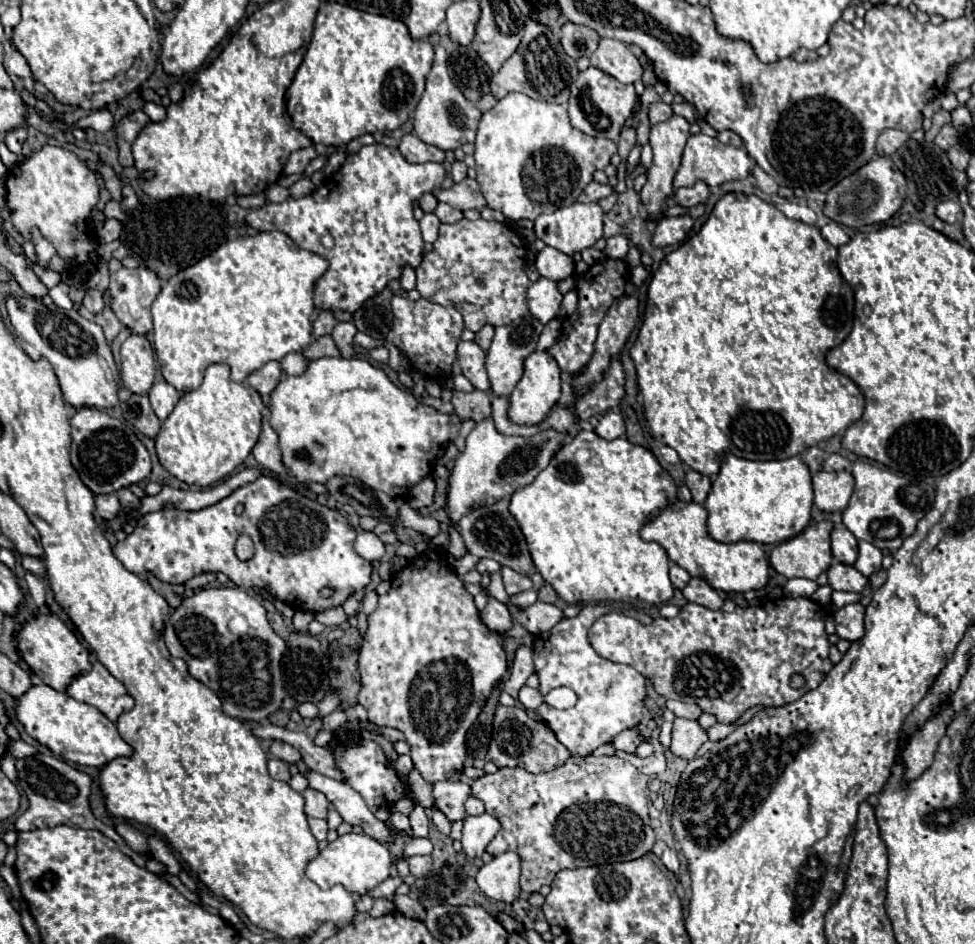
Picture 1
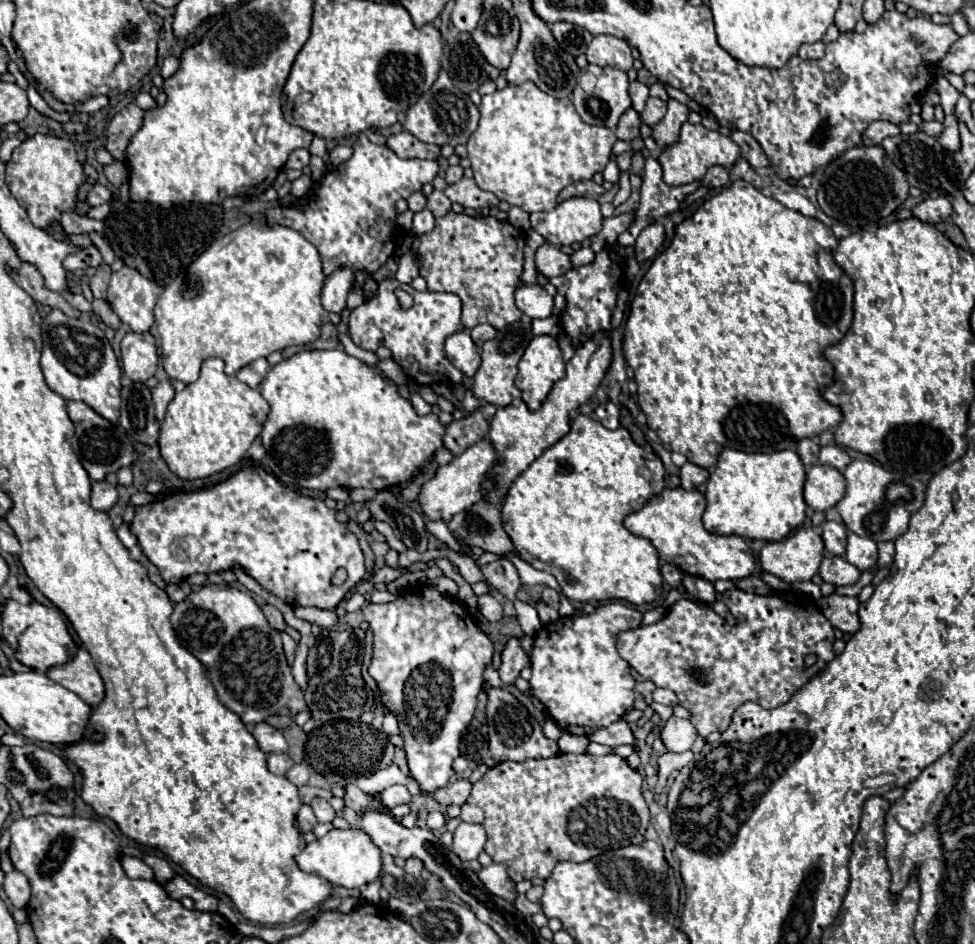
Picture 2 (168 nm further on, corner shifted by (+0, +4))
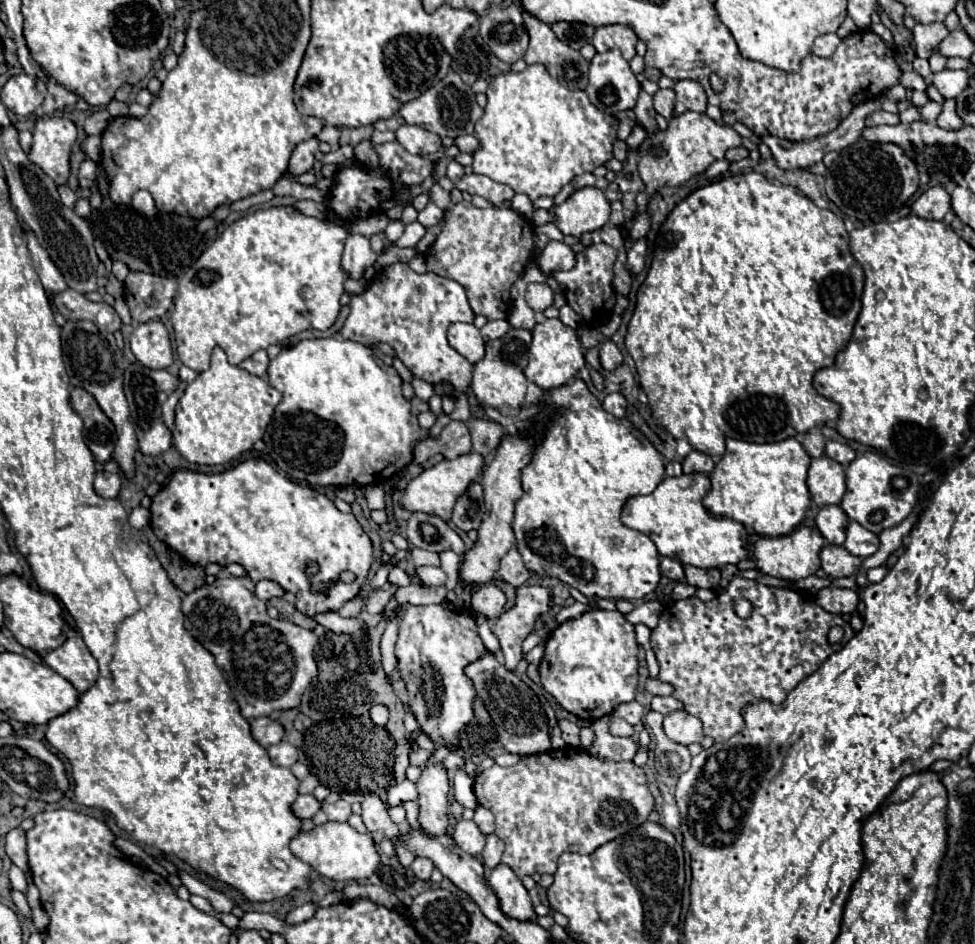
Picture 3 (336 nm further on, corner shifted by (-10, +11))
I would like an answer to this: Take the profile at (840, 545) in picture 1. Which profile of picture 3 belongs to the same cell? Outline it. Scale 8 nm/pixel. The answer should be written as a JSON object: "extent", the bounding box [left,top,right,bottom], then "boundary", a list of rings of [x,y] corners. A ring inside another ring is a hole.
{"extent":[815,505,849,545],"boundary":[[[839,505],[823,507],[815,517],[817,529],[823,533],[825,541],[833,545],[845,543],[845,529],[849,525],[849,517],[845,517],[845,511]]]}

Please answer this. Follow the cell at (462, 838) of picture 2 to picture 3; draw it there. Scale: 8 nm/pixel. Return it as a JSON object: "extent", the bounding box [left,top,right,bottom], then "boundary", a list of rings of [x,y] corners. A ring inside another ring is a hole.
{"extent":[453,821,487,855],"boundary":[[[459,821],[453,829],[453,839],[457,841],[457,845],[461,845],[461,849],[465,849],[471,855],[479,855],[485,847],[485,839],[487,835],[483,835],[477,827],[475,821]]]}

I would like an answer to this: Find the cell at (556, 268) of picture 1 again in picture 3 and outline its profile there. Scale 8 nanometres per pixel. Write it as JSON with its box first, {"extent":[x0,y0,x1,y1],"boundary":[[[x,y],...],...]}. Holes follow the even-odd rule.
{"extent":[539,241,575,273],"boundary":[[[549,241],[539,257],[539,267],[543,273],[557,273],[569,271],[575,265],[575,253],[563,241]]]}

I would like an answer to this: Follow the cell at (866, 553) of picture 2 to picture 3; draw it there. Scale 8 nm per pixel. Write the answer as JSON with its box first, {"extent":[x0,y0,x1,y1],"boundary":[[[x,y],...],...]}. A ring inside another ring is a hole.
{"extent":[843,521,879,559],"boundary":[[[851,521],[847,527],[847,539],[843,545],[851,555],[857,555],[861,559],[871,557],[879,549],[879,537],[875,533],[869,533],[865,527],[857,525],[857,521]]]}

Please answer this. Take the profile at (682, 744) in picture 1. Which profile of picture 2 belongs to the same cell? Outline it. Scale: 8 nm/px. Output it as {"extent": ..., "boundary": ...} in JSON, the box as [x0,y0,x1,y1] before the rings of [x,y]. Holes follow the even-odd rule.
{"extent":[659,716,697,752],"boundary":[[[671,716],[663,726],[663,734],[659,738],[669,752],[687,752],[697,738],[697,730],[689,720]]]}

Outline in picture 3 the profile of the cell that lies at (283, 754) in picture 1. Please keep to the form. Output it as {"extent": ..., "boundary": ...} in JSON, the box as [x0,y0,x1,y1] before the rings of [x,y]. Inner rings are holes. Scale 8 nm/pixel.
{"extent":[251,717,285,747],"boundary":[[[259,717],[255,721],[251,721],[251,727],[255,725],[255,741],[261,745],[261,747],[271,747],[271,745],[277,745],[283,735],[285,735],[285,729],[279,721],[271,719],[271,717]]]}

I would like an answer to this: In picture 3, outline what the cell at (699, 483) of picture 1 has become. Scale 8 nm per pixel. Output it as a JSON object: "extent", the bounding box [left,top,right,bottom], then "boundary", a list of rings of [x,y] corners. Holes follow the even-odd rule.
{"extent":[683,451,713,473],"boundary":[[[691,451],[683,461],[683,473],[711,473],[713,467],[713,459],[699,451]]]}

